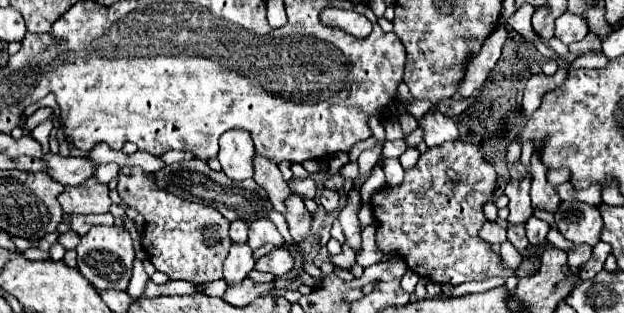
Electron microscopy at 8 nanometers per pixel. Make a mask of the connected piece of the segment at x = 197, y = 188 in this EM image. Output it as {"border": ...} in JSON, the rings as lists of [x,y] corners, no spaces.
{"border":[[[192,159],[192,161],[178,161],[172,165],[166,165],[166,169],[160,169],[150,175],[154,183],[160,189],[166,189],[168,193],[174,193],[182,199],[194,201],[194,203],[204,203],[214,209],[218,209],[228,221],[242,219],[244,223],[252,223],[256,219],[266,219],[268,213],[272,211],[270,199],[266,197],[266,191],[254,183],[254,179],[244,179],[244,181],[232,181],[228,179],[222,171],[214,173],[206,161]]]}

